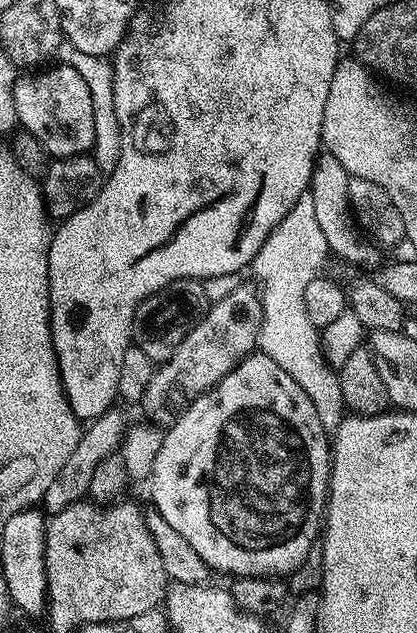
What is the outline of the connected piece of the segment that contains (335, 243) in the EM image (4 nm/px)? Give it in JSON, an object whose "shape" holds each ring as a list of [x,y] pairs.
{"shape":[[[329,152],[319,153],[314,161],[314,171],[310,177],[309,194],[312,196],[312,208],[316,212],[316,224],[320,224],[320,232],[324,232],[329,253],[343,258],[346,262],[351,262],[354,266],[379,265],[379,247],[359,227],[354,220],[354,214],[350,211],[350,201],[348,200],[348,180],[352,176],[332,156]]]}

